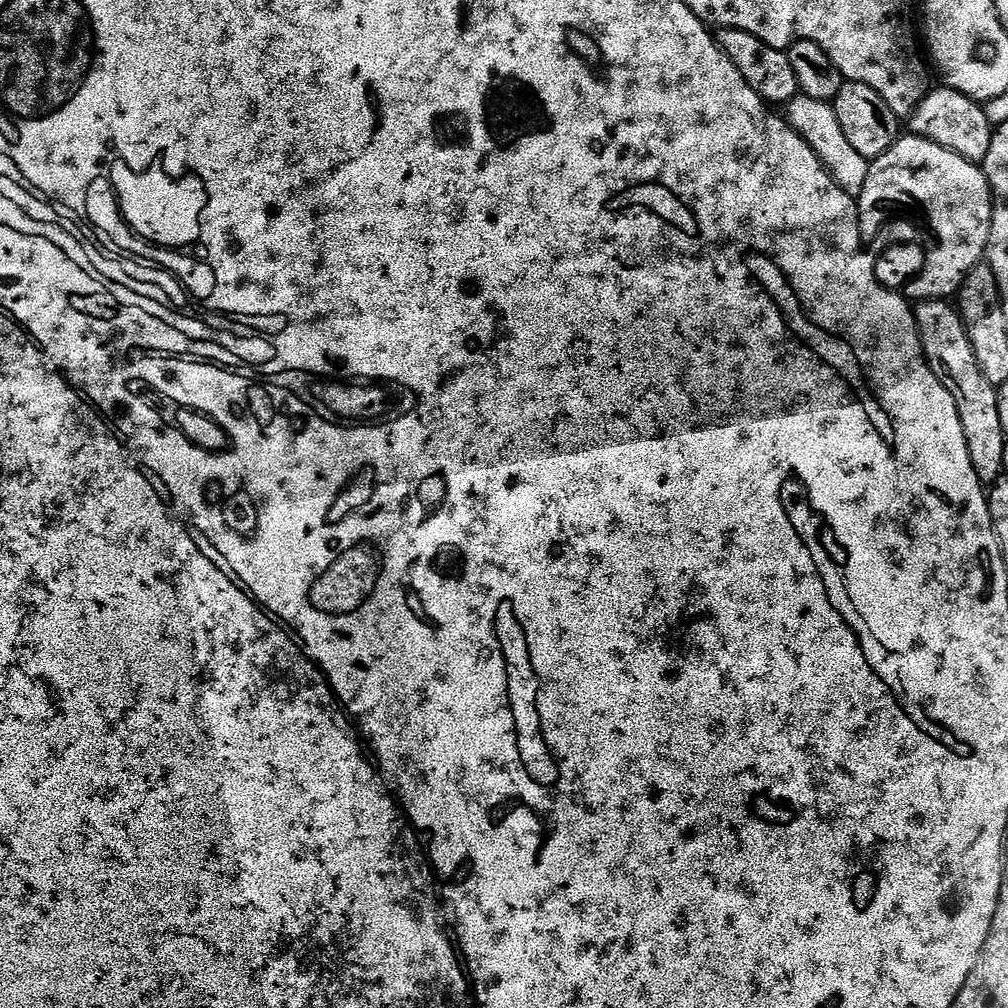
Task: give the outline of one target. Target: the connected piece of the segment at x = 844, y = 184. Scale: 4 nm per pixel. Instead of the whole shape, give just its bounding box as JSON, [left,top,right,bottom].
[786,94,870,198]

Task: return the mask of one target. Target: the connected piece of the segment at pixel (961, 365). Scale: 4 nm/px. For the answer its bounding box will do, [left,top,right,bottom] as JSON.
[914,298,1006,486]

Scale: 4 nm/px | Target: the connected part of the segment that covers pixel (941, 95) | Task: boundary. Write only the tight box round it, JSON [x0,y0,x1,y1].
[910,86,994,165]

